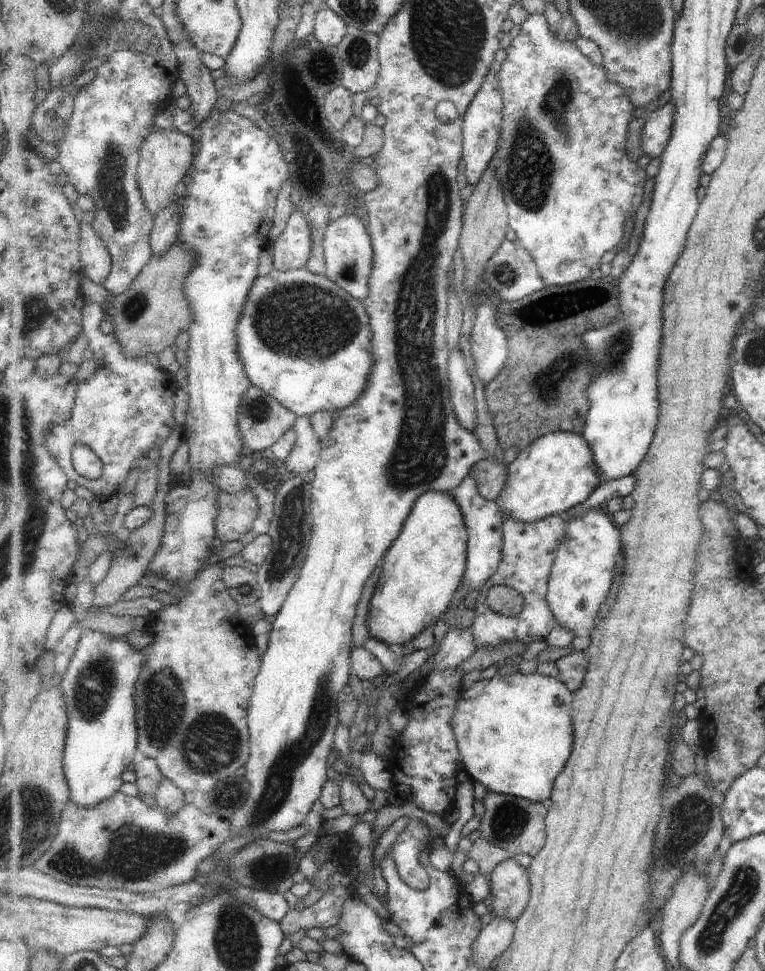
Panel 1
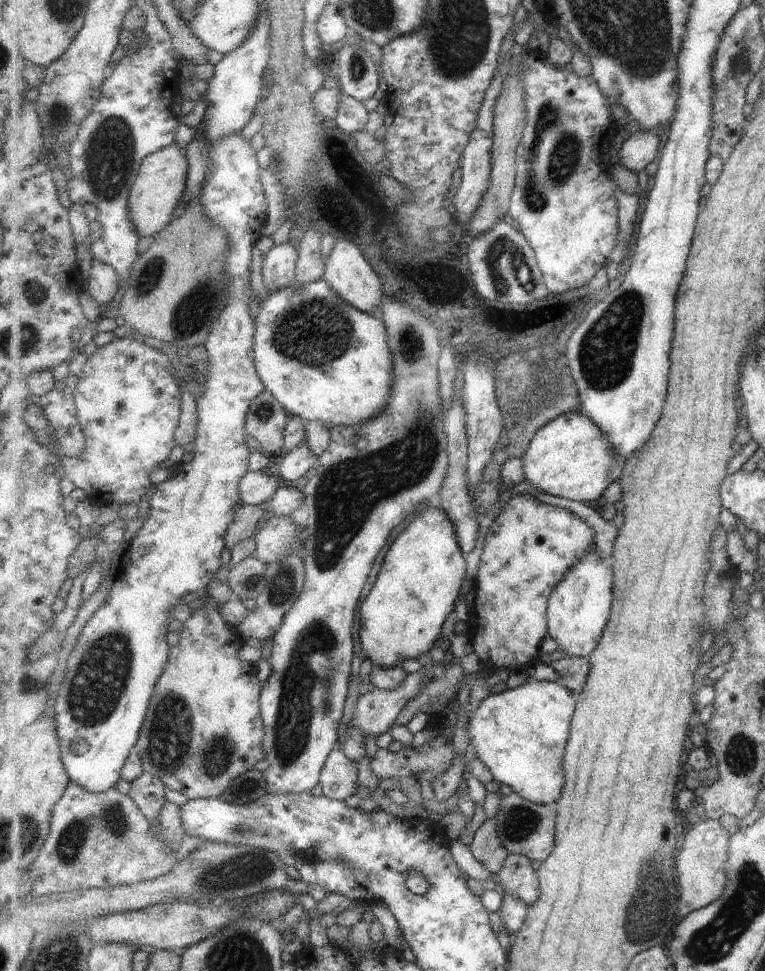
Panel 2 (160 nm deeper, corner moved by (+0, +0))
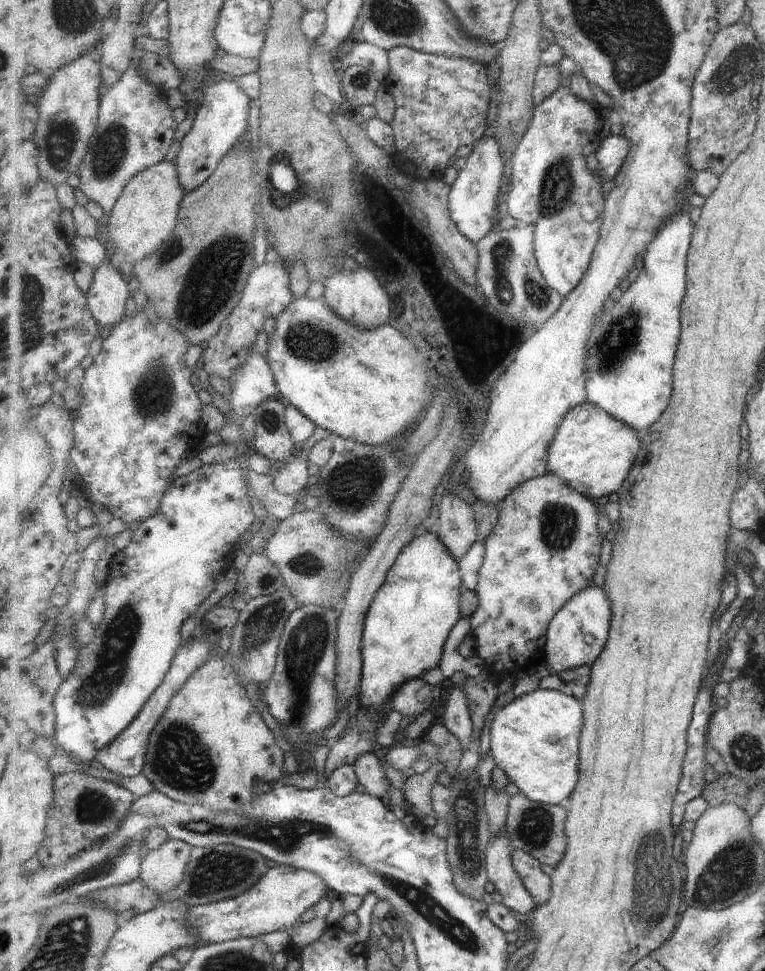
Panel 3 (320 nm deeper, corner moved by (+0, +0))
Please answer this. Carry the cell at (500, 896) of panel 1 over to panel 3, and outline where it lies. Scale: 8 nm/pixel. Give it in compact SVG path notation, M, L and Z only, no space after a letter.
M515 849L512 859L524 885L530 890L537 906L551 898L551 877L541 870L541 861L523 849Z

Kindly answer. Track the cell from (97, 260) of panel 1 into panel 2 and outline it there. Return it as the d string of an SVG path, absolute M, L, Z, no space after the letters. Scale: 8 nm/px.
M93 259L89 282L91 297L105 310L119 290L117 270L111 264Z

